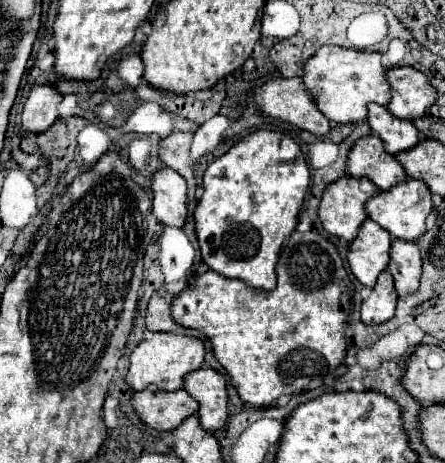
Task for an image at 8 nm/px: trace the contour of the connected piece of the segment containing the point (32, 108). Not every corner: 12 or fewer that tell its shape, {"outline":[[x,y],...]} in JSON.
{"outline":[[35,85],[25,101],[21,127],[45,133],[57,119],[59,95]]}

